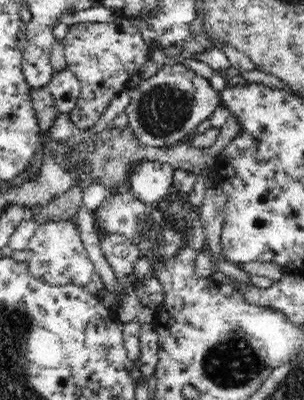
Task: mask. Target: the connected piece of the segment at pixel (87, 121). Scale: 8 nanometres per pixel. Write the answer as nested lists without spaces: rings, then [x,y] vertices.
[[[124,16],[124,20],[119,18],[110,23],[101,22],[82,22],[67,26],[67,34],[62,39],[67,52],[67,63],[69,71],[76,76],[76,79],[82,84],[82,97],[78,104],[78,109],[70,115],[70,120],[78,128],[88,128],[96,124],[103,113],[109,106],[109,103],[117,96],[118,93],[128,88],[132,76],[139,73],[140,68],[144,66],[144,62],[150,59],[151,49],[146,46],[144,39],[138,30],[138,26],[128,28],[128,24],[134,18]]]

